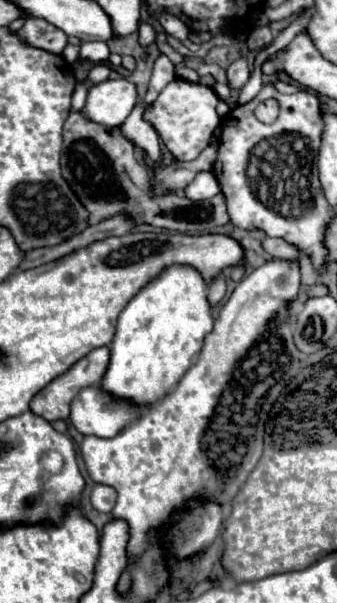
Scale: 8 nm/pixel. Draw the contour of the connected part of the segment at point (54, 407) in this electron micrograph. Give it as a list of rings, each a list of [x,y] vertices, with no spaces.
[[[96,348],[78,360],[66,374],[52,380],[30,402],[30,410],[48,422],[66,420],[70,414],[72,398],[86,386],[98,386],[110,360],[108,348]]]

